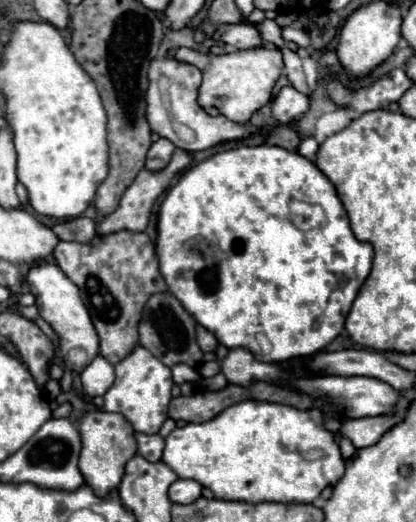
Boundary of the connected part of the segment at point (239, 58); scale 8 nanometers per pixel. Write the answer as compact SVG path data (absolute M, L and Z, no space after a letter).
M181 47L175 51L175 59L181 63L195 65L203 73L203 83L199 87L199 97L197 103L203 109L217 107L221 115L225 115L231 121L245 123L249 117L259 111L263 105L271 101L271 91L273 85L277 83L281 69L283 69L283 59L281 51L277 47L259 47L251 51L233 51L227 55L207 55L199 53L187 47Z

